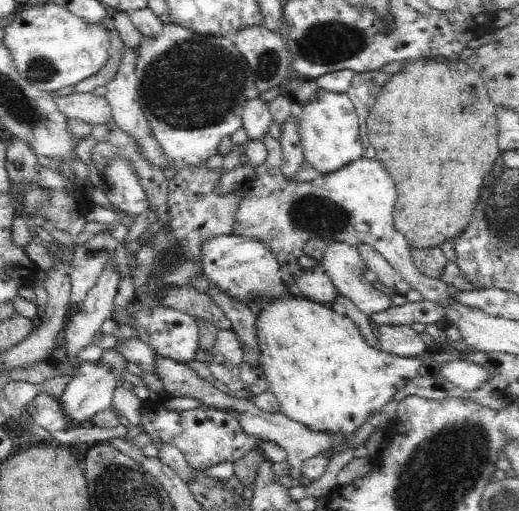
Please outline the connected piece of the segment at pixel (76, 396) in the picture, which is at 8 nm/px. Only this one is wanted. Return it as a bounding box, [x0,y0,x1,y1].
[58,350,128,426]

